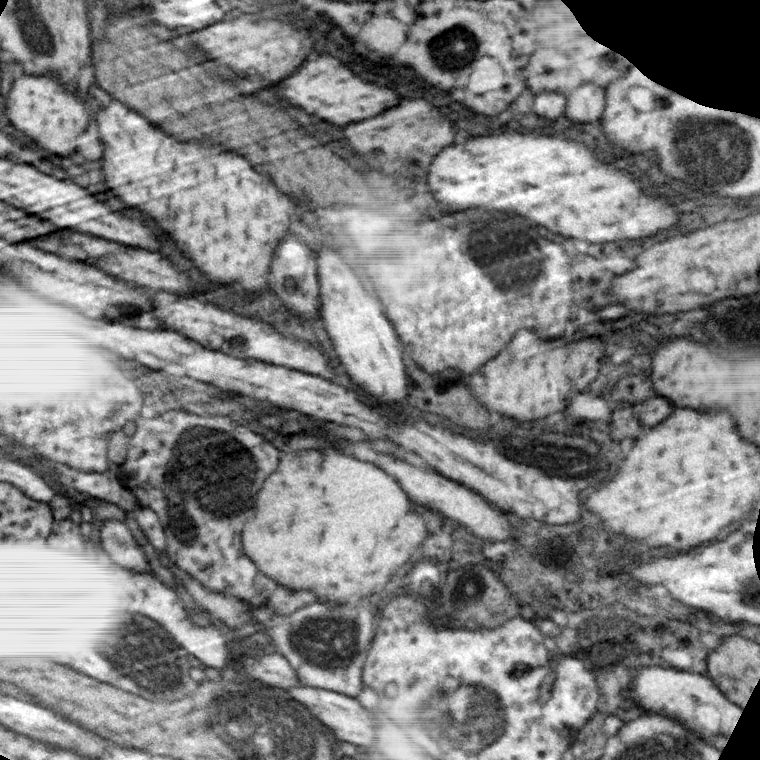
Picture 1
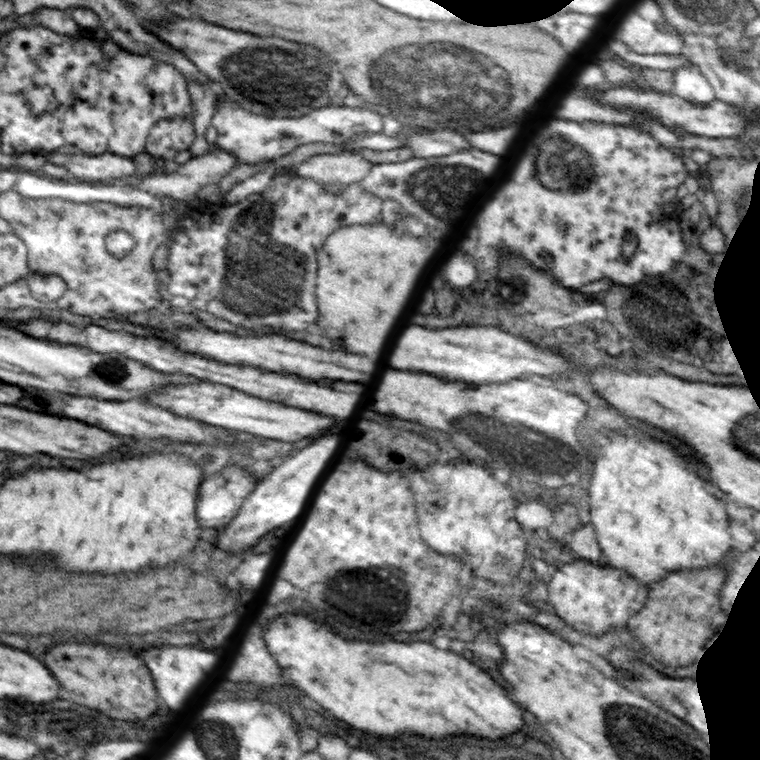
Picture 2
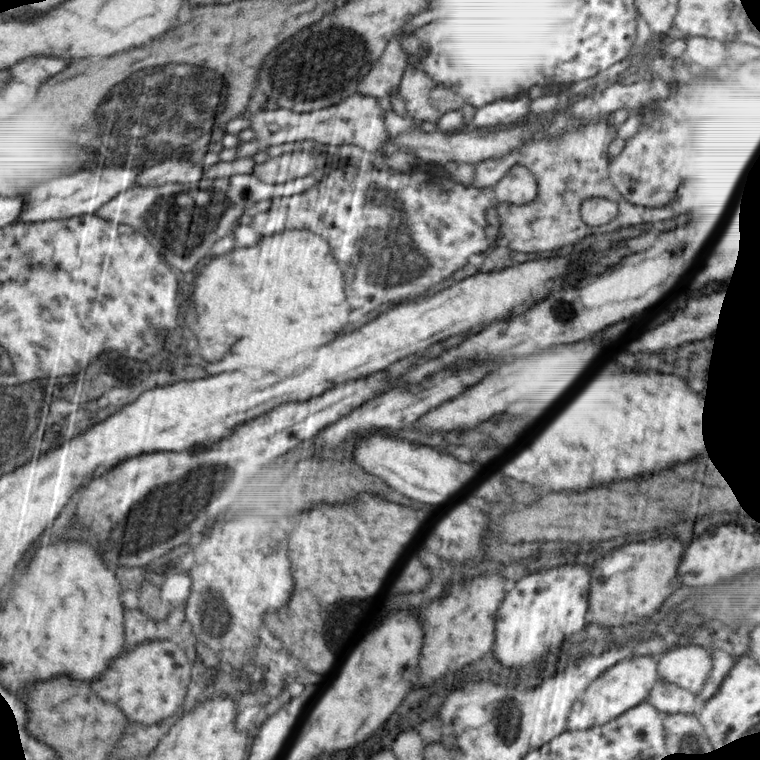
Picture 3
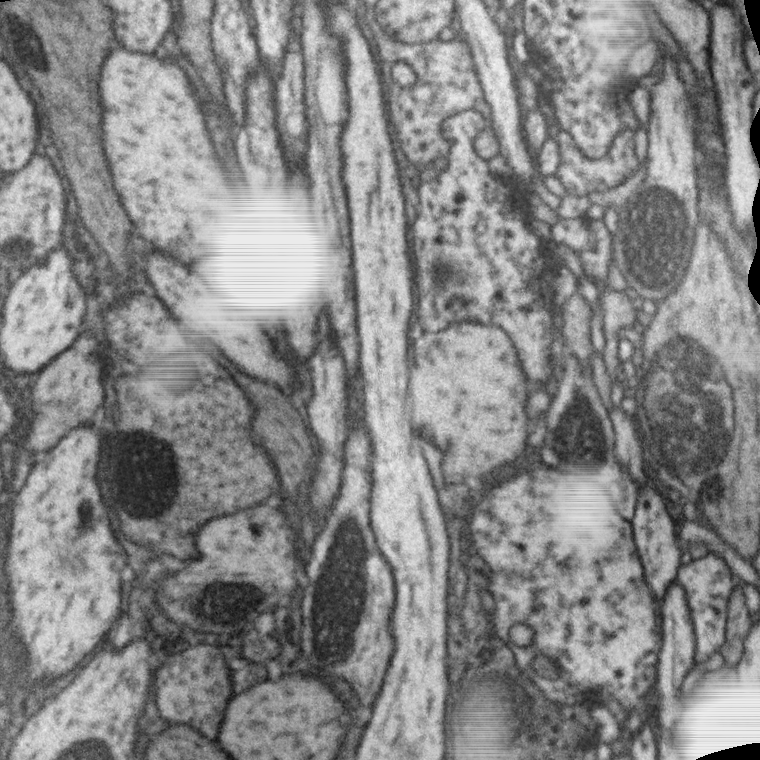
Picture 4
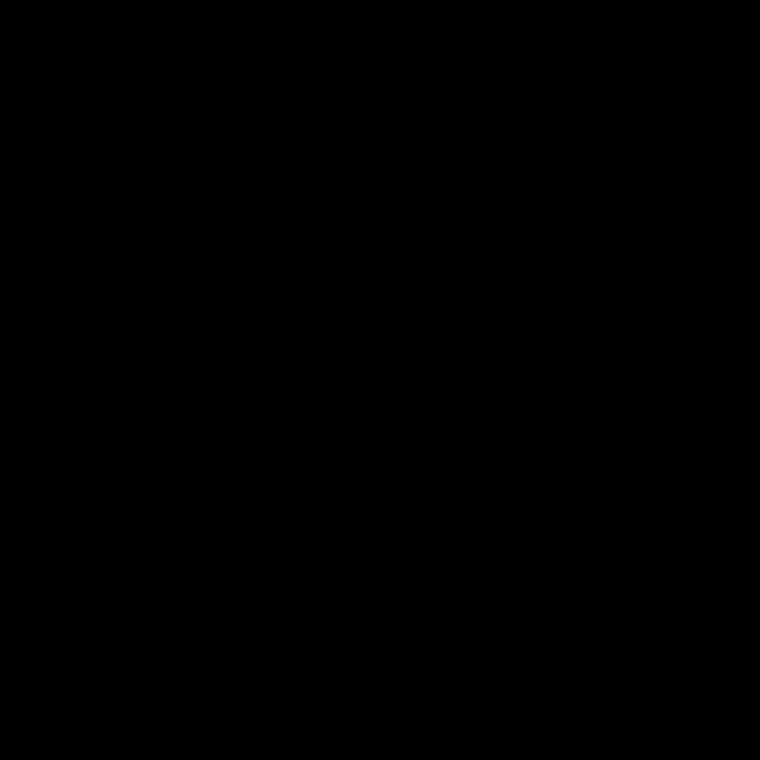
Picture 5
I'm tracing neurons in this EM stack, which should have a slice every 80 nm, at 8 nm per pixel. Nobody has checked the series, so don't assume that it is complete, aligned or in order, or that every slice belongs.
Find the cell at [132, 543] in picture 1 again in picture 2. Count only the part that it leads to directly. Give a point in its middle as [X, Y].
[207, 169]

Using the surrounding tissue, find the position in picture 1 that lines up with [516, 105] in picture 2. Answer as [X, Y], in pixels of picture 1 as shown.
[329, 750]

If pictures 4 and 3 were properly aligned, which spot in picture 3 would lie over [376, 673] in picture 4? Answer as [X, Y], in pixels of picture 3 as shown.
[75, 513]

